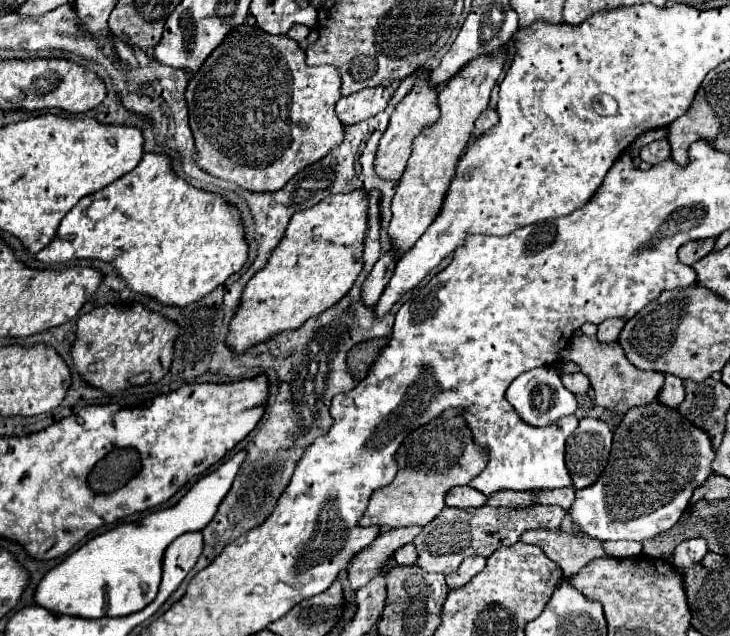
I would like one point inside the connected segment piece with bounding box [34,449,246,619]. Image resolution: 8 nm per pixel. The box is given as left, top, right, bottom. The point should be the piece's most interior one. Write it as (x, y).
(118, 572)

